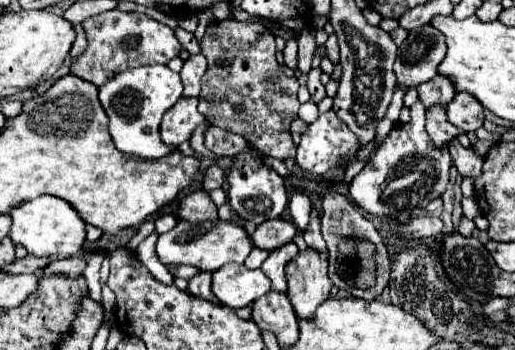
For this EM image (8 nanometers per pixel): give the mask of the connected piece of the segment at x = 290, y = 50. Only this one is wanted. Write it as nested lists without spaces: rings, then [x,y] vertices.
[[[295,39],[286,41],[285,50],[283,50],[285,64],[295,70],[297,68],[298,44]]]

